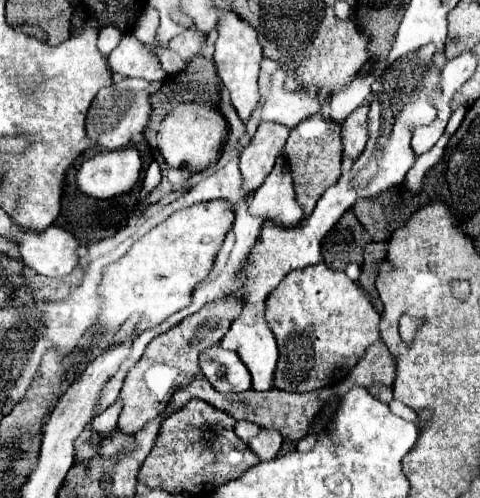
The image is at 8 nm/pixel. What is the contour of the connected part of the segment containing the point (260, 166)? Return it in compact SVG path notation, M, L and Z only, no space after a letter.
M261 122L255 138L241 152L241 174L245 192L253 192L261 186L265 176L271 172L277 156L289 138L291 128L279 122Z

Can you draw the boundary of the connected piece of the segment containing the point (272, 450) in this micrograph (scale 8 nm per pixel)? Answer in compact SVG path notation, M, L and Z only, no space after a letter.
M261 430L251 442L249 448L261 458L261 460L273 460L277 456L277 452L281 450L283 438L279 432L275 430Z

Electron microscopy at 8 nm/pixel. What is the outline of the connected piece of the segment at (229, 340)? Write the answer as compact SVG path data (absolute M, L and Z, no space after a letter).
M429 44L429 46L423 46L419 48L417 52L411 52L407 56L401 56L399 60L395 60L371 86L371 104L369 104L369 140L367 140L367 146L365 150L361 152L361 156L353 162L351 170L341 174L339 182L331 188L325 190L323 198L317 202L315 210L303 220L299 222L297 226L281 226L279 222L271 220L271 222L265 222L261 226L261 234L255 242L255 246L251 248L251 254L249 254L249 262L247 266L239 272L239 282L241 282L241 298L245 298L243 302L243 310L239 314L237 320L233 320L229 332L223 336L223 340L219 342L221 348L225 350L233 350L241 362L247 366L247 370L251 372L253 376L253 390L271 390L273 388L273 374L275 374L275 366L277 366L277 358L279 358L279 348L277 348L277 342L275 342L275 336L269 328L269 324L265 322L263 318L263 312L265 312L265 298L275 290L275 286L281 282L281 278L285 278L291 270L295 268L305 268L309 264L317 264L323 260L321 256L321 240L325 238L325 234L335 226L335 222L357 202L357 198L369 198L369 196L377 196L381 194L383 190L391 188L391 186L397 186L405 180L409 168L415 164L415 152L411 150L411 132L415 126L421 126L421 124L431 124L437 116L437 110L433 106L433 100L431 96L435 92L439 92L439 76L441 76L441 70L435 66L433 62L433 56L435 56L435 46Z

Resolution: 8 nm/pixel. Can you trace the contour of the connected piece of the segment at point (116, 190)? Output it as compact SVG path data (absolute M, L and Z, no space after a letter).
M135 148L101 152L83 162L77 174L81 192L93 198L113 198L129 192L141 172L141 158Z

